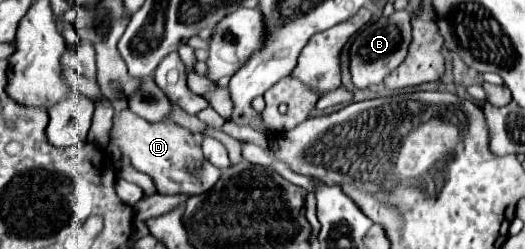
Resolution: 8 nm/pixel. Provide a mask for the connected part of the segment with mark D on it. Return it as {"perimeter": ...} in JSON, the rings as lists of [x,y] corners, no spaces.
{"perimeter":[[[127,109],[113,119],[111,137],[121,147],[123,157],[129,157],[131,165],[137,171],[153,177],[155,187],[161,195],[201,195],[209,191],[221,177],[221,171],[205,161],[195,135],[171,121],[149,123]]]}

